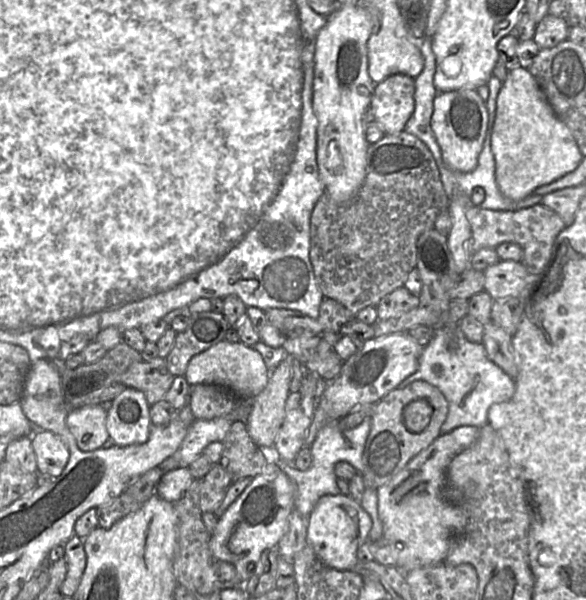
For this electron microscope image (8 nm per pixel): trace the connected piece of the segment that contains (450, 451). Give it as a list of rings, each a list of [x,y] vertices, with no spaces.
[[[461,426],[441,434],[396,476],[378,488],[378,515],[383,537],[398,548],[396,568],[404,574],[415,568],[443,562],[452,548],[452,540],[465,530],[465,510],[446,501],[442,489],[449,462],[476,441],[479,430],[480,427],[476,426]]]

